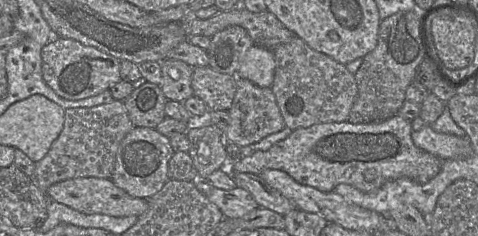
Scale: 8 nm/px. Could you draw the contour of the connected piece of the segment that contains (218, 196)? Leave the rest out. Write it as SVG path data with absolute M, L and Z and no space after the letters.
M201 178L194 183L198 190L221 210L226 219L241 218L259 207L253 196L241 187L223 190L212 186Z

